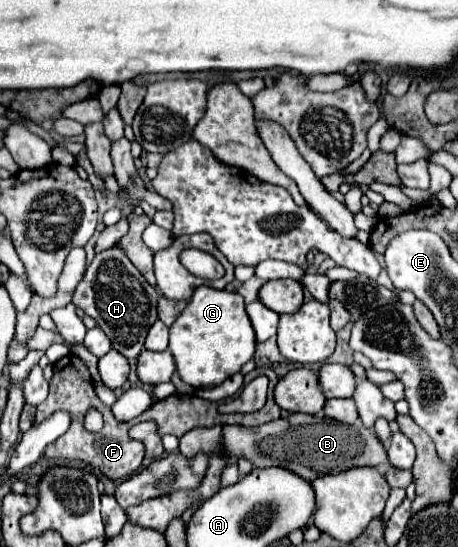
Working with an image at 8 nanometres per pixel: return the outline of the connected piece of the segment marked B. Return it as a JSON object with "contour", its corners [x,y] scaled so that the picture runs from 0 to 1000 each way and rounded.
{"contour":[[[629,755],[607,770],[572,781],[493,777],[485,781],[489,817],[502,839],[541,835],[555,854],[624,854],[668,879],[686,879],[712,865],[747,865],[769,854],[825,854],[847,846],[838,810],[795,777],[751,777],[707,759]]]}

